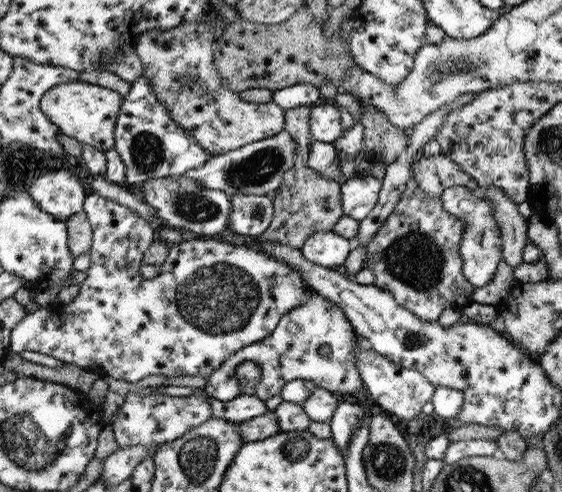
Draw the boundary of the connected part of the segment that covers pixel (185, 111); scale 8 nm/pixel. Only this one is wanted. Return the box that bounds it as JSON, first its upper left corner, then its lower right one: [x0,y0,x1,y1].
[134,19,286,157]

